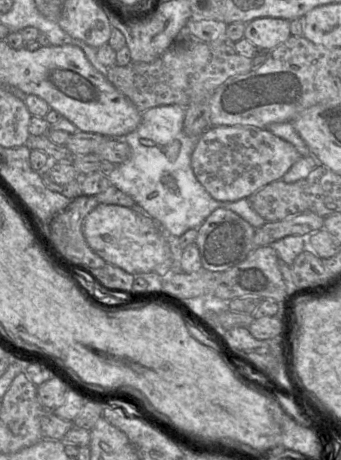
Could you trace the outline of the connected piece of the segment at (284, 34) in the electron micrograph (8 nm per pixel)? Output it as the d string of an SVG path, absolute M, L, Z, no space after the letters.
M257 18L246 24L244 38L264 50L273 50L291 37L289 20Z

